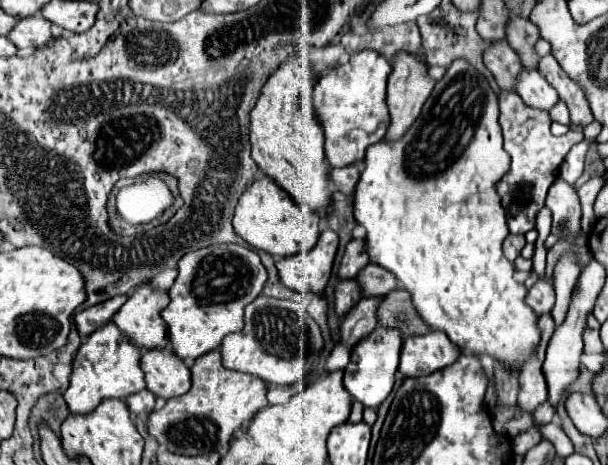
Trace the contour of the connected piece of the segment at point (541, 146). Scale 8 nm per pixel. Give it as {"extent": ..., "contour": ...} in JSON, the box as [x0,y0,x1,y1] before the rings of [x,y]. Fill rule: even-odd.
{"extent":[497,92,583,234],"contour":[[[515,92],[499,94],[499,124],[505,134],[505,150],[511,156],[511,168],[497,184],[501,196],[509,196],[507,224],[511,234],[525,234],[535,228],[535,214],[543,208],[545,196],[553,180],[559,176],[559,166],[573,144],[583,140],[583,132],[569,130],[563,136],[553,136],[549,130],[549,114],[529,108]]]}

